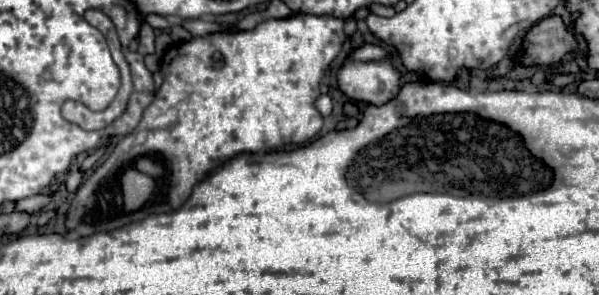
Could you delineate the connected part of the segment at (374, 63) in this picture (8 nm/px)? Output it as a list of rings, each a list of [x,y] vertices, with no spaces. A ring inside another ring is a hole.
[[[365,45],[353,51],[353,55],[341,65],[341,69],[337,71],[337,83],[351,101],[381,105],[381,99],[383,103],[387,103],[399,91],[399,71],[393,67],[389,55],[381,47]],[[381,89],[383,89],[383,97],[381,97]]]

